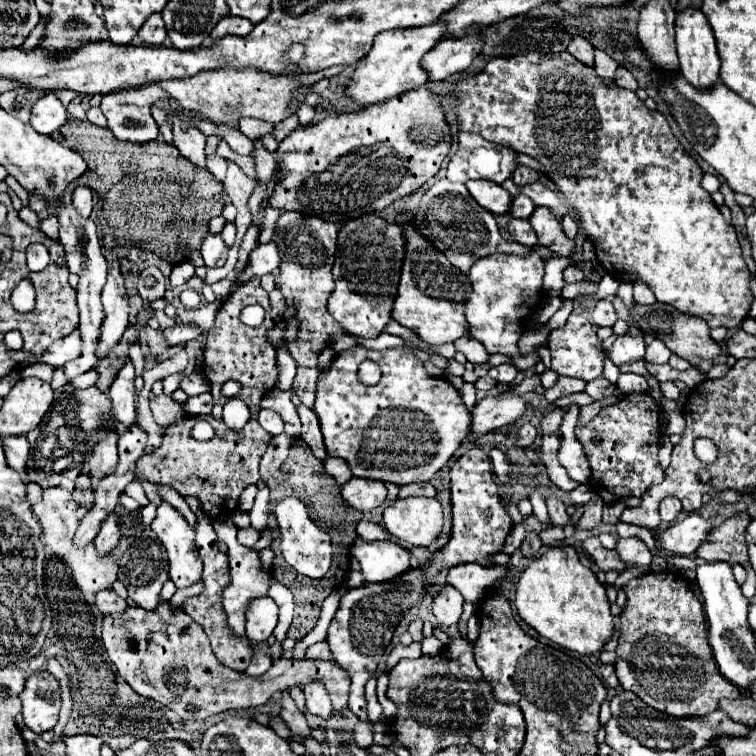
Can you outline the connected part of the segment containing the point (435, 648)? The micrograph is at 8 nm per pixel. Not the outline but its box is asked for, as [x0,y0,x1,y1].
[423,637,443,655]

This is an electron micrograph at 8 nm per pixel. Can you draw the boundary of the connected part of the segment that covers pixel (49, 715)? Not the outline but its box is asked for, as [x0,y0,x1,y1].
[21,685,61,733]

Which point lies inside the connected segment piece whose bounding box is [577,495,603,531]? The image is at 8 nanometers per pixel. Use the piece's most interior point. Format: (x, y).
(591, 518)

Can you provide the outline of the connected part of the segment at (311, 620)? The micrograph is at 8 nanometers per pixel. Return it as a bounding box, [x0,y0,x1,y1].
[277,541,349,641]

